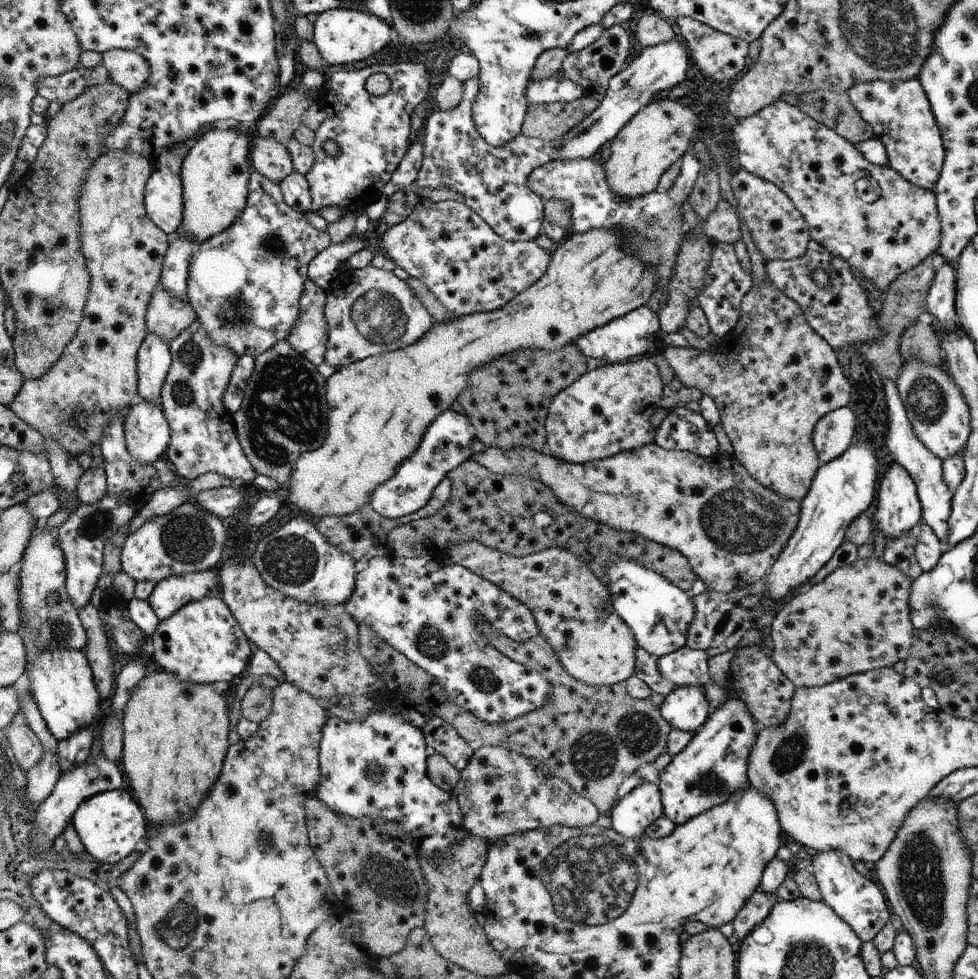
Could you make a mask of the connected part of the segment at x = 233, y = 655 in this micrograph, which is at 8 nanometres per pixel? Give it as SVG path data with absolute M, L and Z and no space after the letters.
M212 590L208 596L200 600L192 600L181 611L176 612L170 619L161 620L157 632L149 638L149 647L151 648L151 664L174 674L182 682L192 682L192 684L204 684L234 680L236 676L242 674L244 666L248 664L248 658L252 654L250 642L246 640L246 634L240 630L237 618L234 617L229 606L220 600L221 592Z

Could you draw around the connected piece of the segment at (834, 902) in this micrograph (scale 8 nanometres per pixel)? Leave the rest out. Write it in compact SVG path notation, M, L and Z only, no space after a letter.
M840 850L818 852L811 864L811 874L816 876L822 901L848 924L860 941L873 942L876 934L890 922L887 899L876 882L864 878L854 866L854 862Z

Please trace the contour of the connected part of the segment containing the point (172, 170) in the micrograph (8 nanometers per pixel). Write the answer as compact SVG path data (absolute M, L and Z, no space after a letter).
M217 124L200 128L200 132L192 138L192 141L182 142L182 146L178 144L176 148L172 148L172 150L168 150L168 152L162 152L162 154L156 156L155 161L153 161L153 175L149 180L148 186L145 188L145 208L150 220L166 234L176 232L182 224L184 202L182 202L182 182L179 176L182 160L191 148L191 145L198 140L198 136L204 134L204 132L209 132L213 127L217 127Z

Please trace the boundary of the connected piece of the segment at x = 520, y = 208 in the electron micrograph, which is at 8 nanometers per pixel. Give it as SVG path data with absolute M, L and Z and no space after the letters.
M479 77L464 80L460 104L444 112L435 109L428 118L422 129L422 161L413 188L451 188L461 194L464 204L506 241L535 240L542 234L545 201L534 190L530 190L528 180L536 168L558 159L562 140L542 141L520 135L502 146L490 146L473 121L473 103L480 89Z

